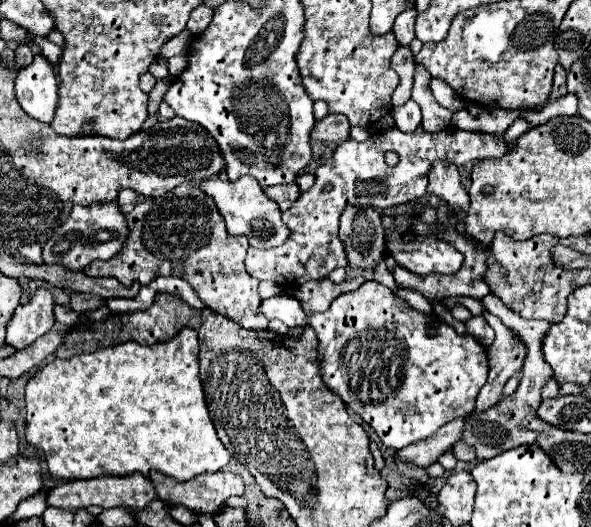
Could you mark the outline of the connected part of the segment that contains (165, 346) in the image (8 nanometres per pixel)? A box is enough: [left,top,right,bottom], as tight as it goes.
[26,328,230,482]

